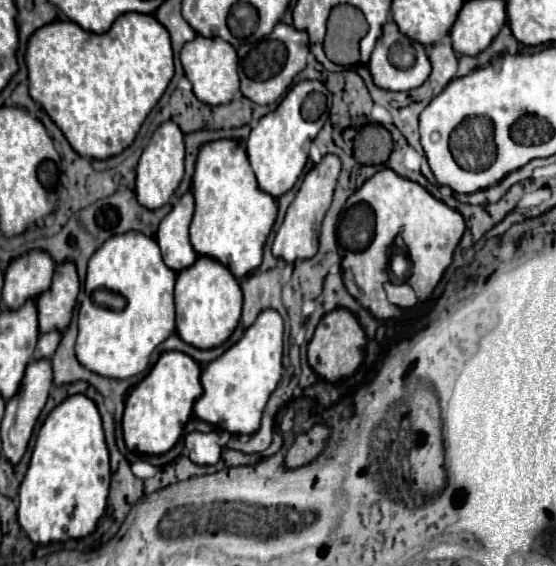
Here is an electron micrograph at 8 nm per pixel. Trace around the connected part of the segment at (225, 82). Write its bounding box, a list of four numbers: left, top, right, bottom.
[181,35,239,105]

